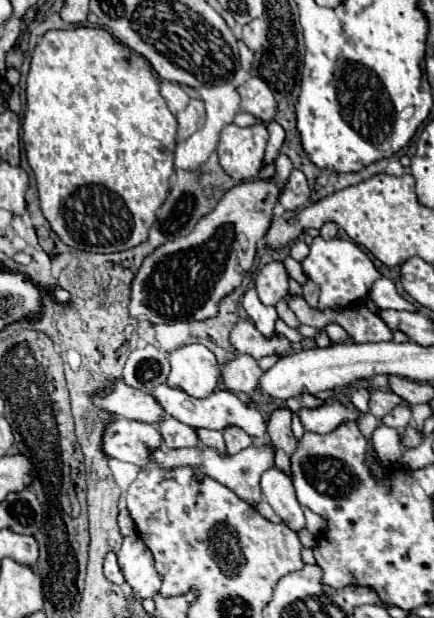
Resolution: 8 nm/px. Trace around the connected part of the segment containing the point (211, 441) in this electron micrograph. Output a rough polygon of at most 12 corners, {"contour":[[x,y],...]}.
{"contour":[[197,429],[205,447],[227,455],[223,435],[219,431]]}

